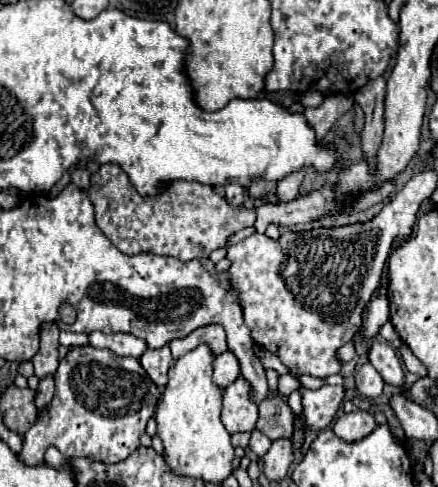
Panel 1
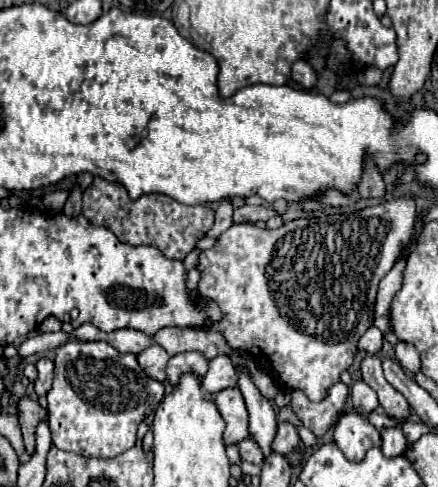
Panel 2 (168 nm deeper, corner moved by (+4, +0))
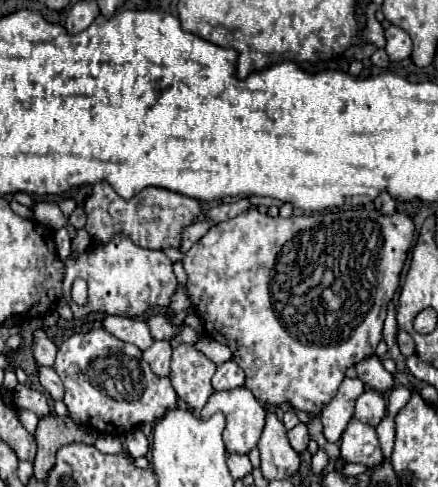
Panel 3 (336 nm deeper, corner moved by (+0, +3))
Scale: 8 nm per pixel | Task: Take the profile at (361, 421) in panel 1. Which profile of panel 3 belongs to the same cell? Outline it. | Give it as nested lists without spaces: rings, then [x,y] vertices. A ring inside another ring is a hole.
[[[352,418],[340,438],[340,454],[344,462],[376,466],[384,460],[376,428]]]

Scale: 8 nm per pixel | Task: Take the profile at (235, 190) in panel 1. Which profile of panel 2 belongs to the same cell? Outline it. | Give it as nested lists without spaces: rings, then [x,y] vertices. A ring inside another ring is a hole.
[[[222,201],[214,213],[214,225],[208,229],[206,237],[218,237],[220,233],[224,233],[230,225],[232,225],[232,205],[230,201]]]

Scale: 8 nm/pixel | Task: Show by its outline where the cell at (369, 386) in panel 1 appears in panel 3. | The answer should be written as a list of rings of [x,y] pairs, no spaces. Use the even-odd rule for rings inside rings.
[[[366,390],[356,400],[356,414],[360,422],[366,422],[370,426],[378,426],[380,420],[386,416],[386,402],[376,390]]]

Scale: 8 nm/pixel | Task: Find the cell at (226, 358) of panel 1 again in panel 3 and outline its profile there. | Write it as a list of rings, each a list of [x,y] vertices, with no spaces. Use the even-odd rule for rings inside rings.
[[[234,360],[220,364],[212,378],[212,386],[214,386],[214,390],[232,390],[238,386],[244,386],[242,368]]]

